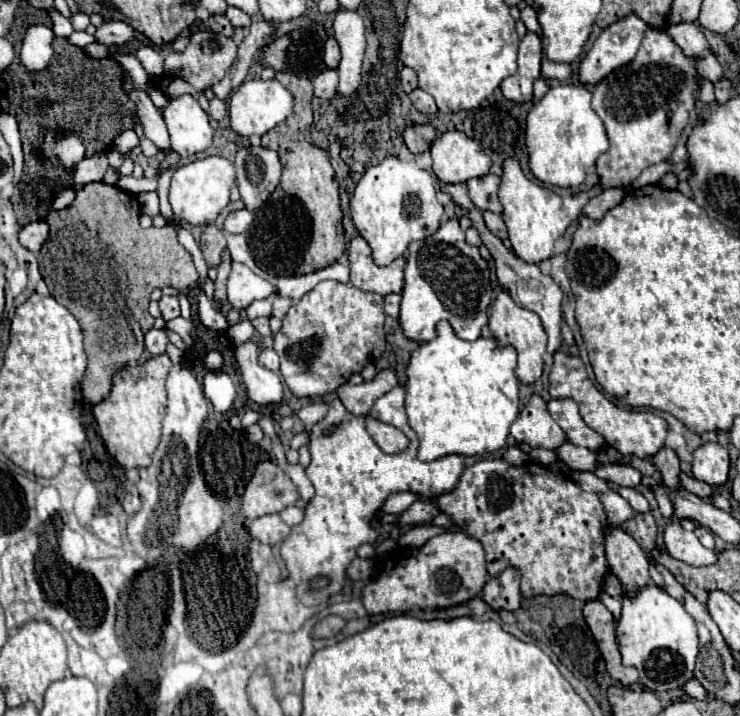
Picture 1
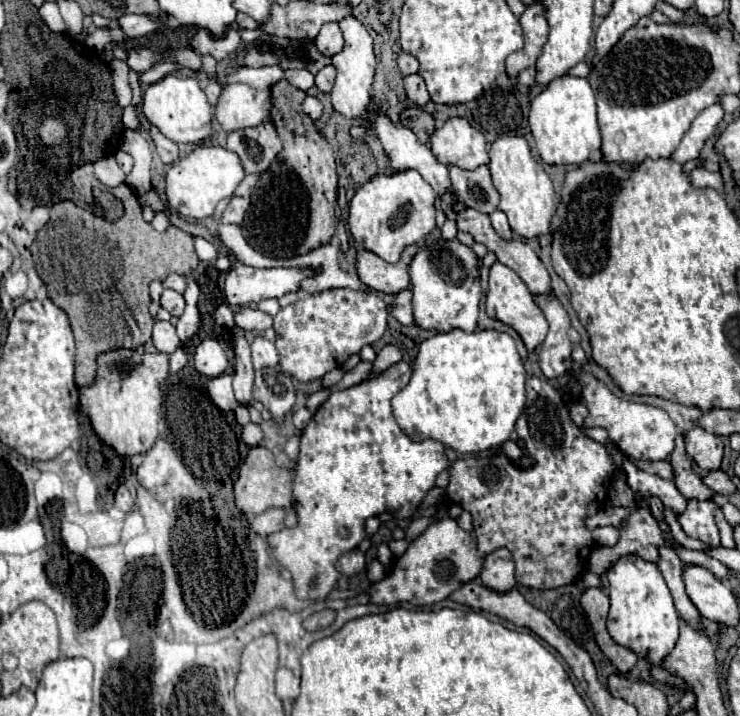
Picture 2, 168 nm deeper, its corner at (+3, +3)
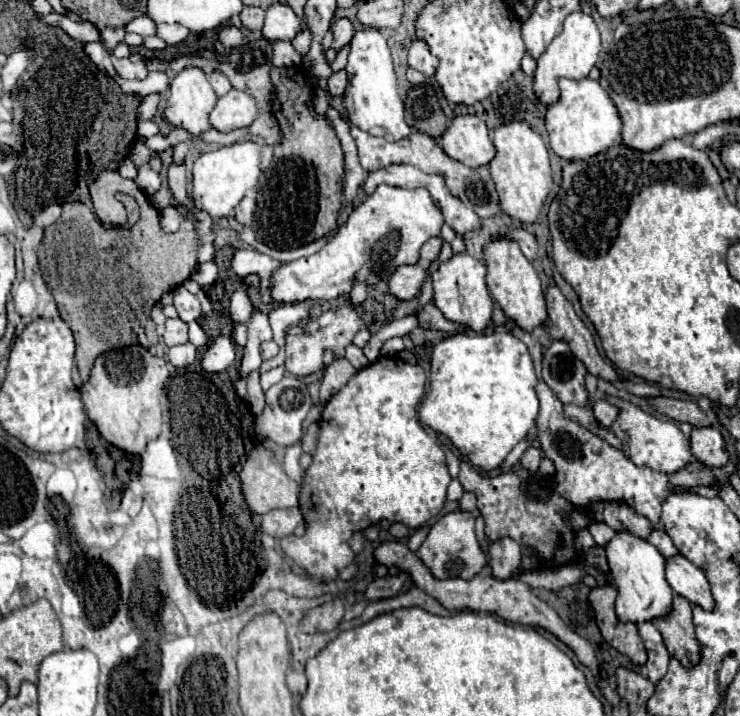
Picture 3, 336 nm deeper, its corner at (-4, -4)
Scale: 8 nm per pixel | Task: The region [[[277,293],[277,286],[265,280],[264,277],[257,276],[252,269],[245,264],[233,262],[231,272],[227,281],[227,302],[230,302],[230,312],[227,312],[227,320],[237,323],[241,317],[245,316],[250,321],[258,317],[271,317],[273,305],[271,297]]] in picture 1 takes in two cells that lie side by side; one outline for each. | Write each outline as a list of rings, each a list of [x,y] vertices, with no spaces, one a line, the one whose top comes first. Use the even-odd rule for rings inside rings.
[[[232,261],[227,281],[227,302],[230,302],[232,308],[226,314],[227,320],[237,323],[254,301],[269,299],[276,293],[276,285],[257,276],[245,264]]]
[[[264,299],[259,301],[254,301],[251,306],[248,306],[245,310],[244,316],[249,318],[250,321],[258,317],[271,317],[273,312],[273,305],[271,299]]]

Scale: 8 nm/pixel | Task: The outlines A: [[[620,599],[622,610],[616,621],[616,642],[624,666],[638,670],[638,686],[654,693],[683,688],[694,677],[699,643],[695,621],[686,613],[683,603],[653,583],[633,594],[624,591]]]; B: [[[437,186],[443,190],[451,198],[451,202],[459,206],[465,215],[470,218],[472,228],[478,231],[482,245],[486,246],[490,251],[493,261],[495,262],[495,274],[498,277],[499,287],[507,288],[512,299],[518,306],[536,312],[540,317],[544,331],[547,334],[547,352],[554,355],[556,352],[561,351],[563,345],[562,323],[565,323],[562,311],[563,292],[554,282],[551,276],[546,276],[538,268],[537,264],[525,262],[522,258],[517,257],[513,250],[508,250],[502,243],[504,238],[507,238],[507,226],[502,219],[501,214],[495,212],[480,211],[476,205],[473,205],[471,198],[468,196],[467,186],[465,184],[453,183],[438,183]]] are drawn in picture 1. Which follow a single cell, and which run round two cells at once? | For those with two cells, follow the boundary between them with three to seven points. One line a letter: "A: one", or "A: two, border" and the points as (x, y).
A: one
B: two, border (482, 211), (484, 224), (501, 240)

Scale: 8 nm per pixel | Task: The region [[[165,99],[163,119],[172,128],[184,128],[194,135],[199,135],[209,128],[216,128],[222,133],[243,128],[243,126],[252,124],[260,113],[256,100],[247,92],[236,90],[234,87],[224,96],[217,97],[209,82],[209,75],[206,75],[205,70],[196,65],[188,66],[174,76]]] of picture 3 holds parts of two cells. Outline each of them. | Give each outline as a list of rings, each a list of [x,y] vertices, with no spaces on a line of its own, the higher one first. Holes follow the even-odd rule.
[[[194,65],[180,70],[171,80],[165,99],[166,107],[163,110],[163,119],[172,128],[184,128],[194,135],[199,135],[211,128],[211,125],[209,125],[209,115],[216,105],[217,95],[215,90],[212,89],[209,75],[205,74],[204,69]]]
[[[232,89],[217,97],[209,115],[209,125],[218,132],[227,133],[236,128],[249,126],[260,113],[256,100],[247,92]]]

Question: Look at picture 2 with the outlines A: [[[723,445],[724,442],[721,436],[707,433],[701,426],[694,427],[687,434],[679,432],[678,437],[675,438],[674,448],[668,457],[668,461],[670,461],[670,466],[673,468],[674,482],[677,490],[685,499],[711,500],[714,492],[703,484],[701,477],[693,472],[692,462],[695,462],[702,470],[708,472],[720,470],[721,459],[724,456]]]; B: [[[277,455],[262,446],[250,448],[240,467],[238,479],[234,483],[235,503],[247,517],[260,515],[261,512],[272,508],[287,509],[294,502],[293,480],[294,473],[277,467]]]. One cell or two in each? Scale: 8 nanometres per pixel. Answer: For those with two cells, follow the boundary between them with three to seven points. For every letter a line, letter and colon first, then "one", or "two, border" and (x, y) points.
A: two, border (683, 434), (685, 451), (692, 461)
B: one

